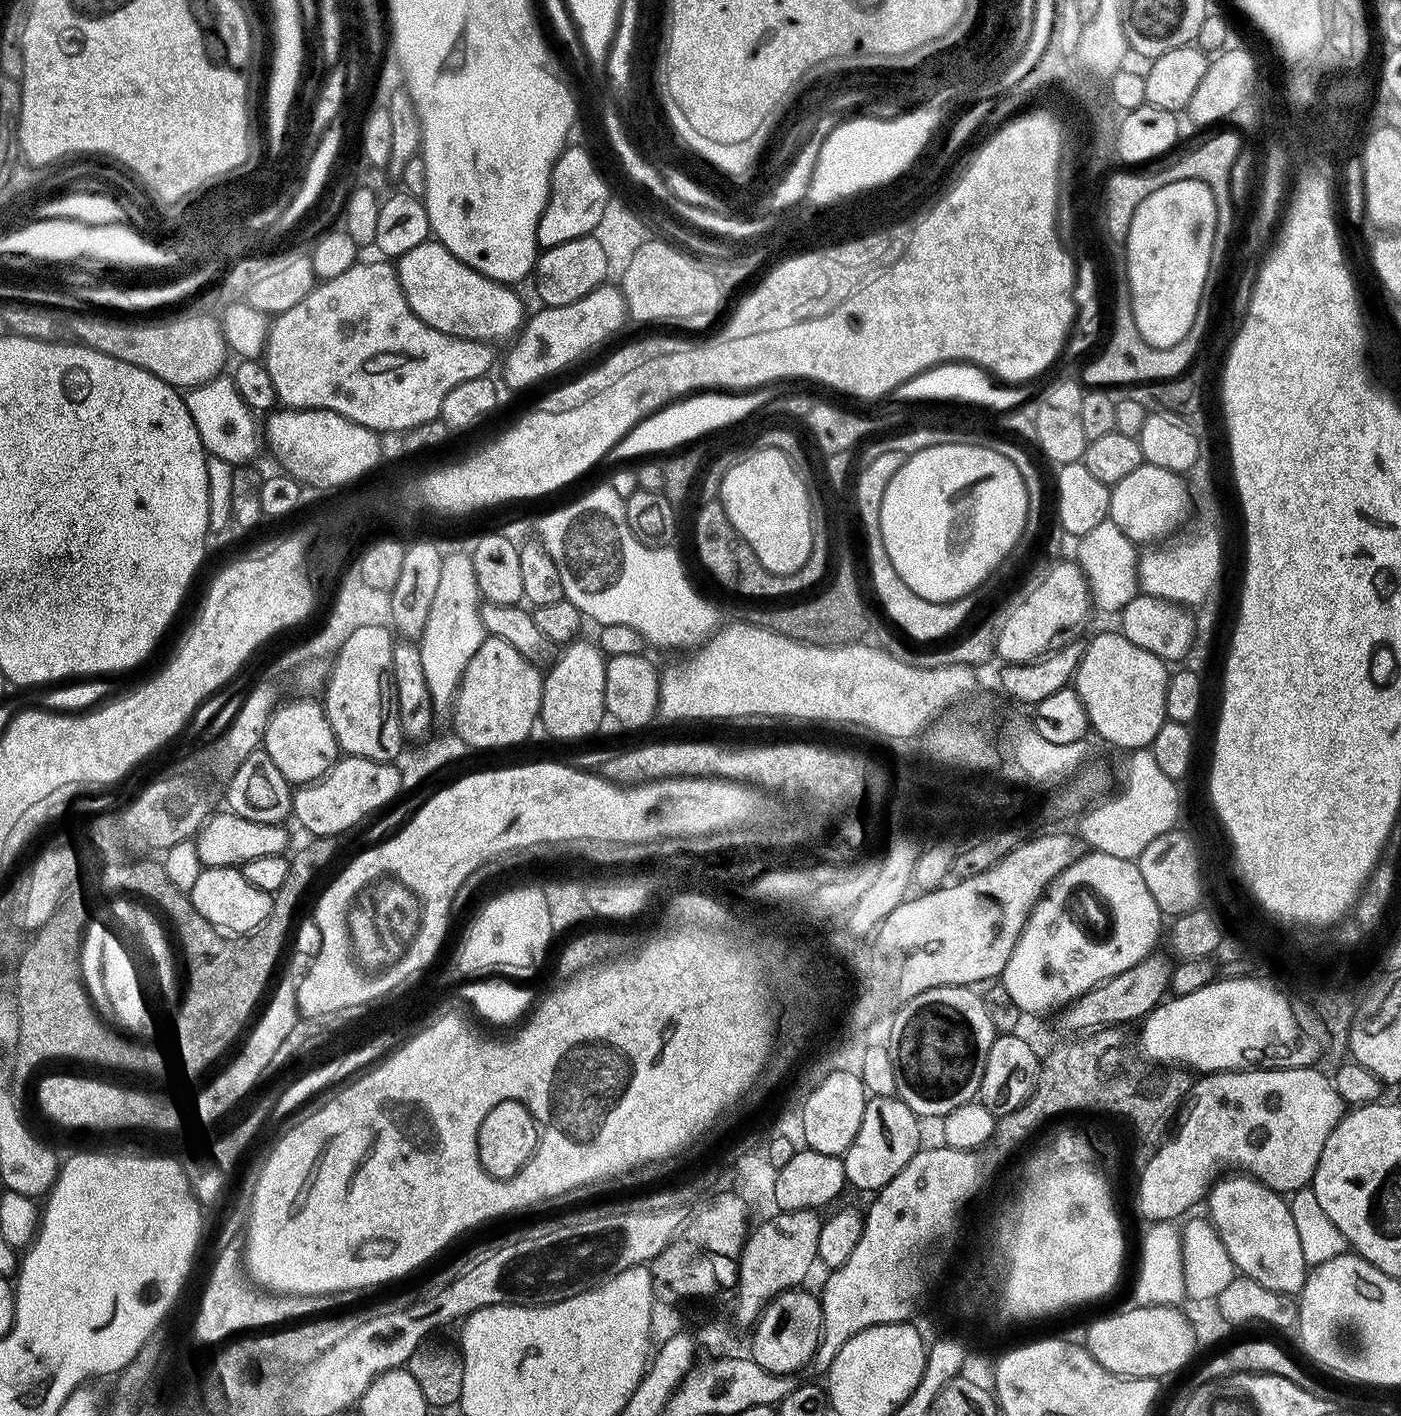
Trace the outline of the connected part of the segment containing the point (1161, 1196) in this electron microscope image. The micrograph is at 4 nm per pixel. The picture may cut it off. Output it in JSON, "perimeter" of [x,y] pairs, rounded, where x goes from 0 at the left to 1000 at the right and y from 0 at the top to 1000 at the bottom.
{"perimeter":[[[896,753],[888,754],[885,756],[863,756],[862,758],[853,763],[853,768],[850,770],[848,786],[845,788],[845,792],[842,794],[842,797],[837,799],[836,802],[832,804],[829,809],[824,820],[822,825],[819,825],[819,828],[814,833],[810,834],[811,837],[811,853],[815,858],[819,861],[819,863],[839,863],[842,859],[847,859],[849,858],[848,853],[851,853],[854,850],[859,848],[864,840],[867,834],[872,830],[871,825],[877,825],[874,826],[882,826],[885,829],[890,829],[899,833],[910,842],[914,843],[921,843],[926,842],[927,839],[933,839],[936,837],[936,830],[939,826],[939,819],[944,818],[944,812],[946,809],[946,804],[949,804],[949,801],[952,801],[952,798],[955,795],[955,792],[961,787],[961,780],[959,776],[955,773],[955,770],[952,770],[951,766],[951,761],[946,756],[941,757],[937,753],[920,753],[921,754],[901,754],[904,753]]]}

